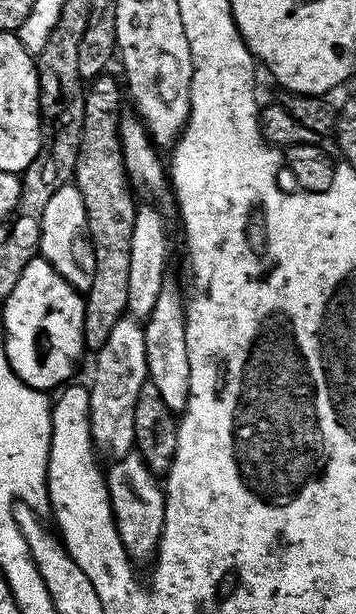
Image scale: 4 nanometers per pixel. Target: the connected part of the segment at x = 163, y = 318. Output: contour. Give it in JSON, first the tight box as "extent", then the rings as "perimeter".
{"extent":[144,280,188,412],"perimeter":[[[168,280],[156,296],[156,305],[144,319],[144,348],[146,349],[146,373],[148,381],[156,384],[164,404],[175,412],[185,410],[188,404],[188,344],[186,343],[186,311],[184,298],[178,295],[174,280]]]}

